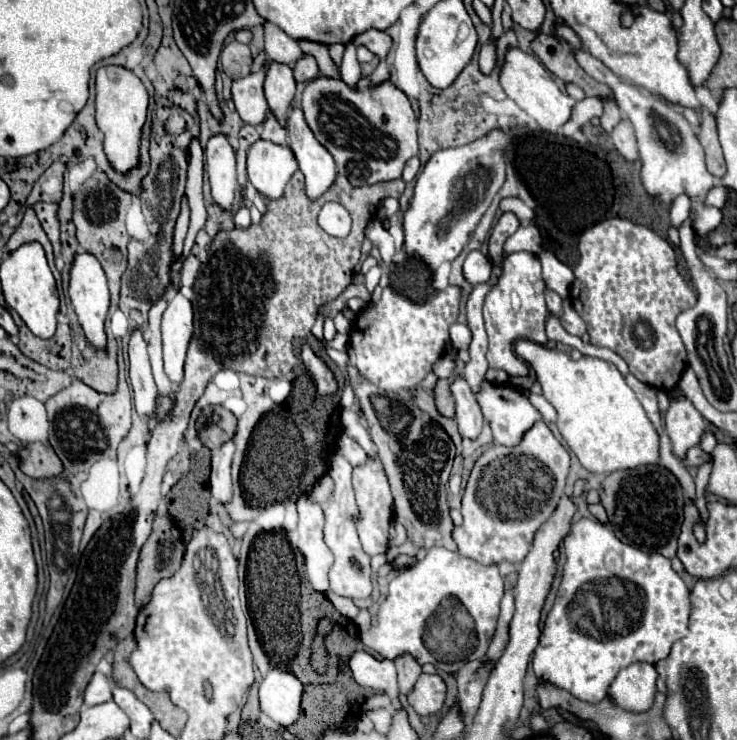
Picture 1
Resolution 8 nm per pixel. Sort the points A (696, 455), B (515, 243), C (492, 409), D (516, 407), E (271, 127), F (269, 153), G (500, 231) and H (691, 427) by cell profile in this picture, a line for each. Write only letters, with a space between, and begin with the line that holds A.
A
B
C D
E
F
G
H

